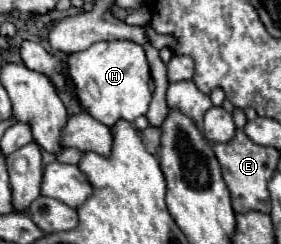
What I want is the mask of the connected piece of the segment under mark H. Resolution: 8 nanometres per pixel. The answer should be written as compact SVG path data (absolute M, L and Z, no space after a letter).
M129 40L115 42L95 42L83 52L75 52L67 58L69 76L77 88L77 98L81 106L99 122L111 126L119 118L135 122L137 116L145 114L151 102L149 90L149 64L145 50Z

